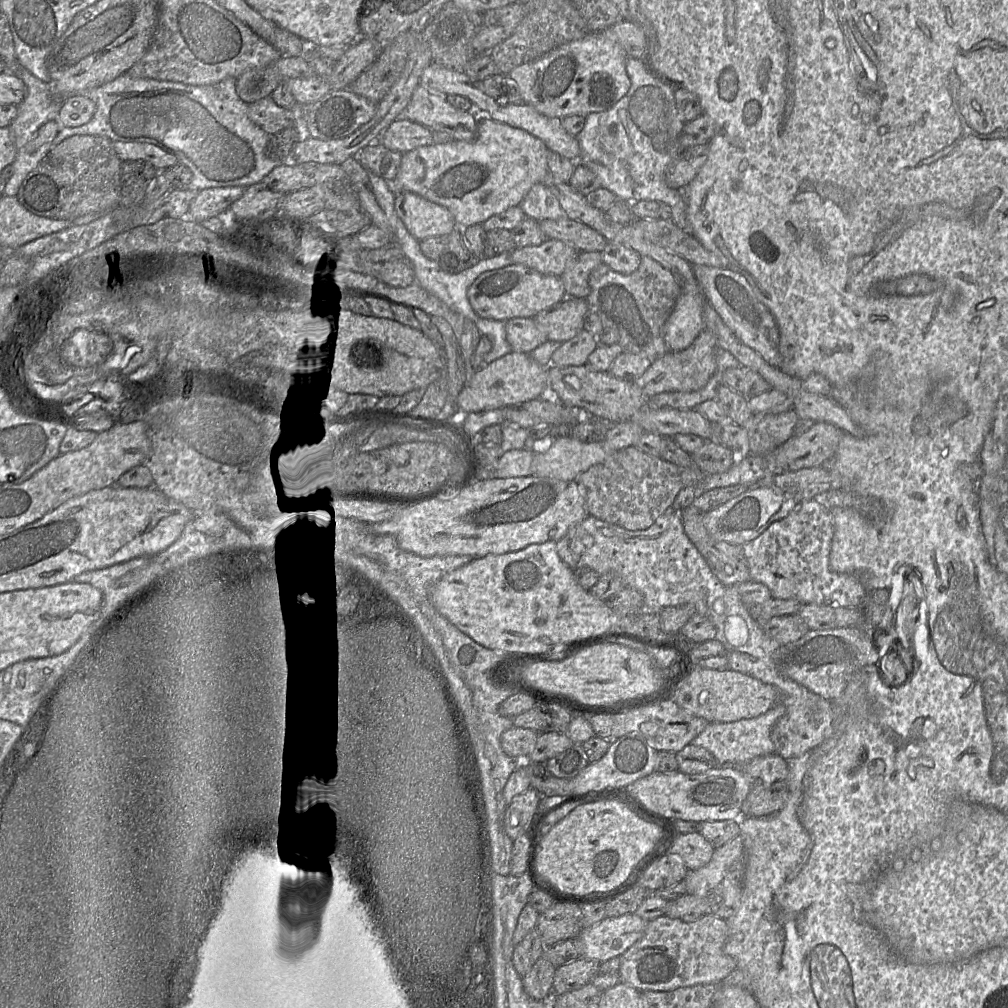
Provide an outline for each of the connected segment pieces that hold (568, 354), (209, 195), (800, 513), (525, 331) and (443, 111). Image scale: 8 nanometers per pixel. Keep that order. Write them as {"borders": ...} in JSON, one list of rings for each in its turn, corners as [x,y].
{"borders":[[[[585,329],[574,338],[563,342],[553,353],[551,365],[558,367],[585,366],[589,355],[599,345],[598,339]]],[[[228,186],[208,188],[199,191],[191,201],[188,217],[203,223],[226,211],[245,192],[246,187]]],[[[819,500],[799,502],[785,518],[773,522],[761,535],[742,545],[751,580],[766,585],[773,598],[794,599],[802,604],[862,607],[869,593],[861,580],[853,574],[838,573],[830,568],[830,550],[834,535],[832,511]]],[[[513,318],[506,321],[506,339],[512,351],[530,354],[548,341],[546,334],[537,326],[534,318]]],[[[419,84],[402,117],[422,124],[433,132],[449,135],[455,140],[474,140],[479,121],[477,113],[474,110],[454,108],[446,101],[445,96]]]]}

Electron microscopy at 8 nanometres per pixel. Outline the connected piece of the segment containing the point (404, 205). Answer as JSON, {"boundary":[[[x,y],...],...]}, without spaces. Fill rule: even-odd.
{"boundary":[[[396,193],[395,210],[408,231],[419,241],[429,237],[448,236],[457,229],[450,211],[418,194]]]}

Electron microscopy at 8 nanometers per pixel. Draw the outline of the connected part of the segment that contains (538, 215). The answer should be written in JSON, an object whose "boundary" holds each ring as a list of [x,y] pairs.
{"boundary":[[[541,182],[533,185],[519,206],[527,218],[536,221],[557,220],[566,217],[558,199]]]}

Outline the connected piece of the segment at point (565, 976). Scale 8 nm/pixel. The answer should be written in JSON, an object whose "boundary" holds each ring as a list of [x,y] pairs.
{"boundary":[[[579,958],[574,962],[557,967],[552,992],[559,996],[591,983],[598,972],[600,964],[597,960]]]}

